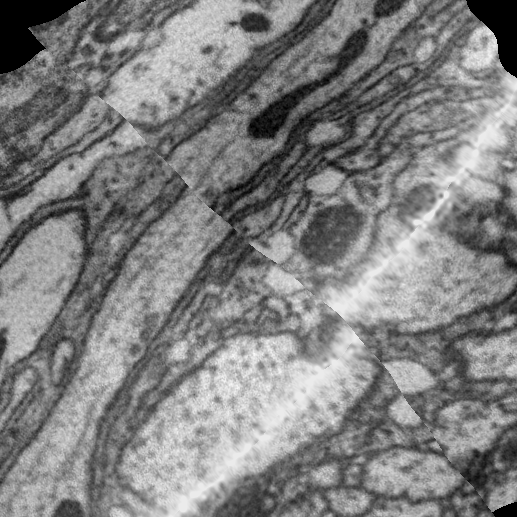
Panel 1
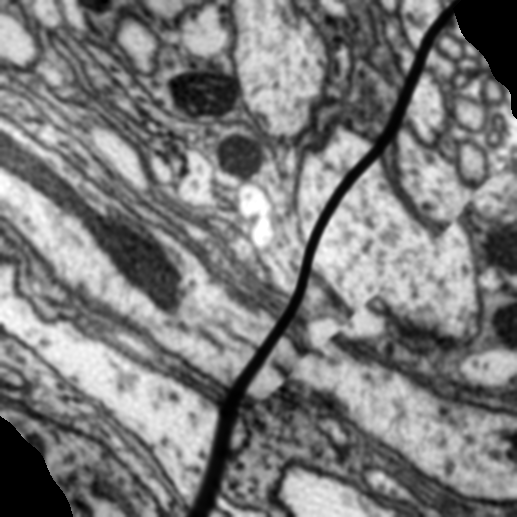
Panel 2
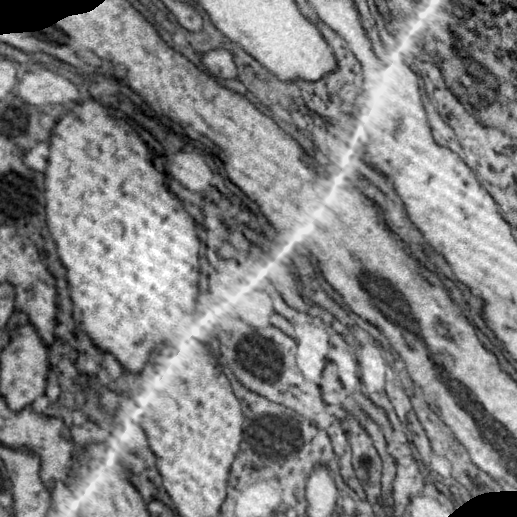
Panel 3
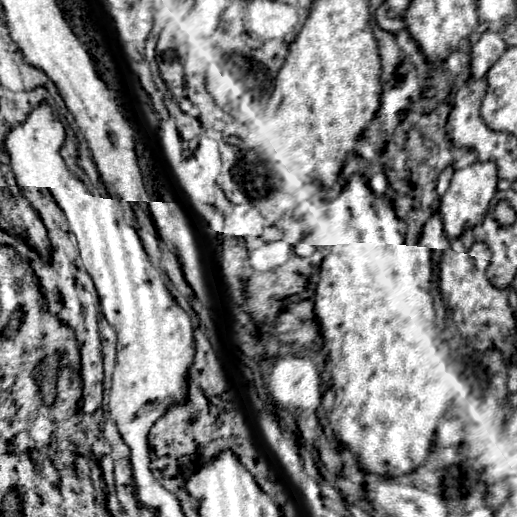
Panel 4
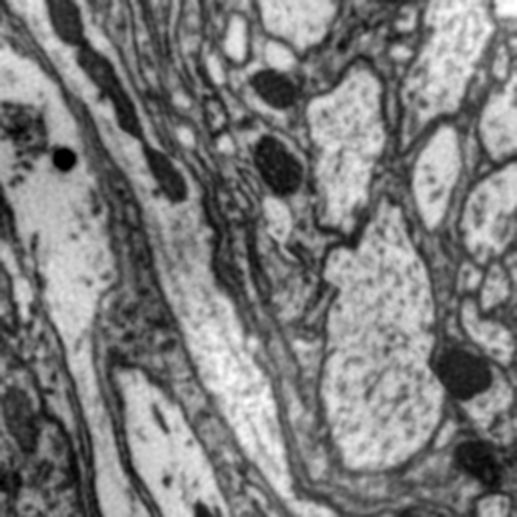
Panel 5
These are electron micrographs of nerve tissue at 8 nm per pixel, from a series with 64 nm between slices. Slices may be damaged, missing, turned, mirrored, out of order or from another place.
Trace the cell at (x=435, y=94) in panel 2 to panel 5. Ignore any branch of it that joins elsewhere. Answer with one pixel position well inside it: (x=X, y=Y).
(x=487, y=224)

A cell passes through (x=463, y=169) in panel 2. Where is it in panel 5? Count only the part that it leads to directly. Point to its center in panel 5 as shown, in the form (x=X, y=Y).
(x=497, y=288)

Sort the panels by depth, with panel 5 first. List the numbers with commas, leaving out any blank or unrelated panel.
5, 1, 3, 4, 2

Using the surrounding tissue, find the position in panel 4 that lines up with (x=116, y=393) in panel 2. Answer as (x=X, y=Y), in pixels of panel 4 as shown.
(x=119, y=286)

